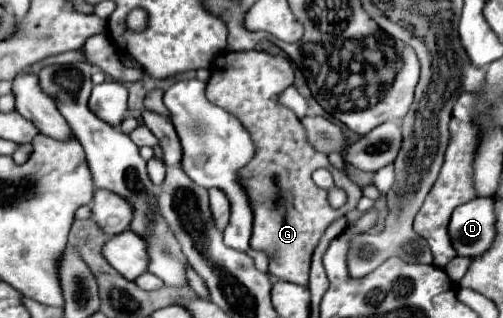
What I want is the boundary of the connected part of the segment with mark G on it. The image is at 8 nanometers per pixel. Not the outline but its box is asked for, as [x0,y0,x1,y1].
[206,52,362,284]

